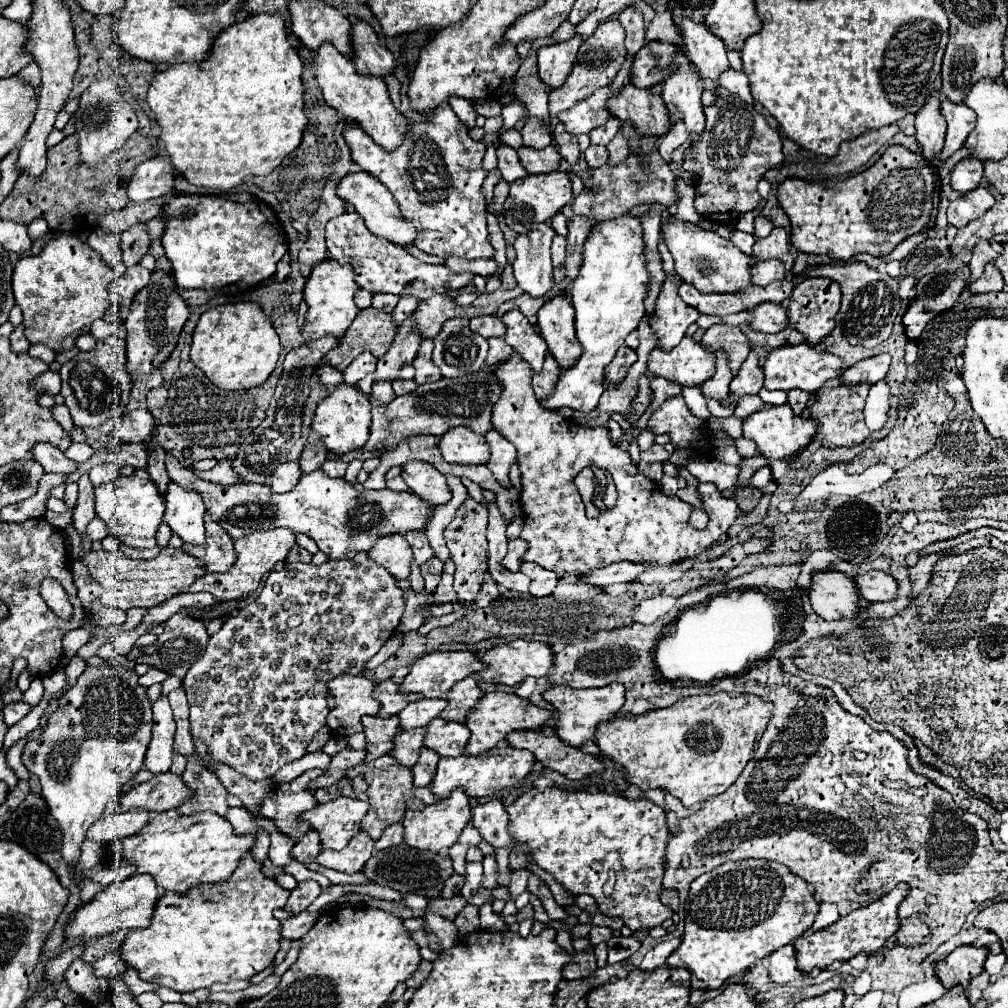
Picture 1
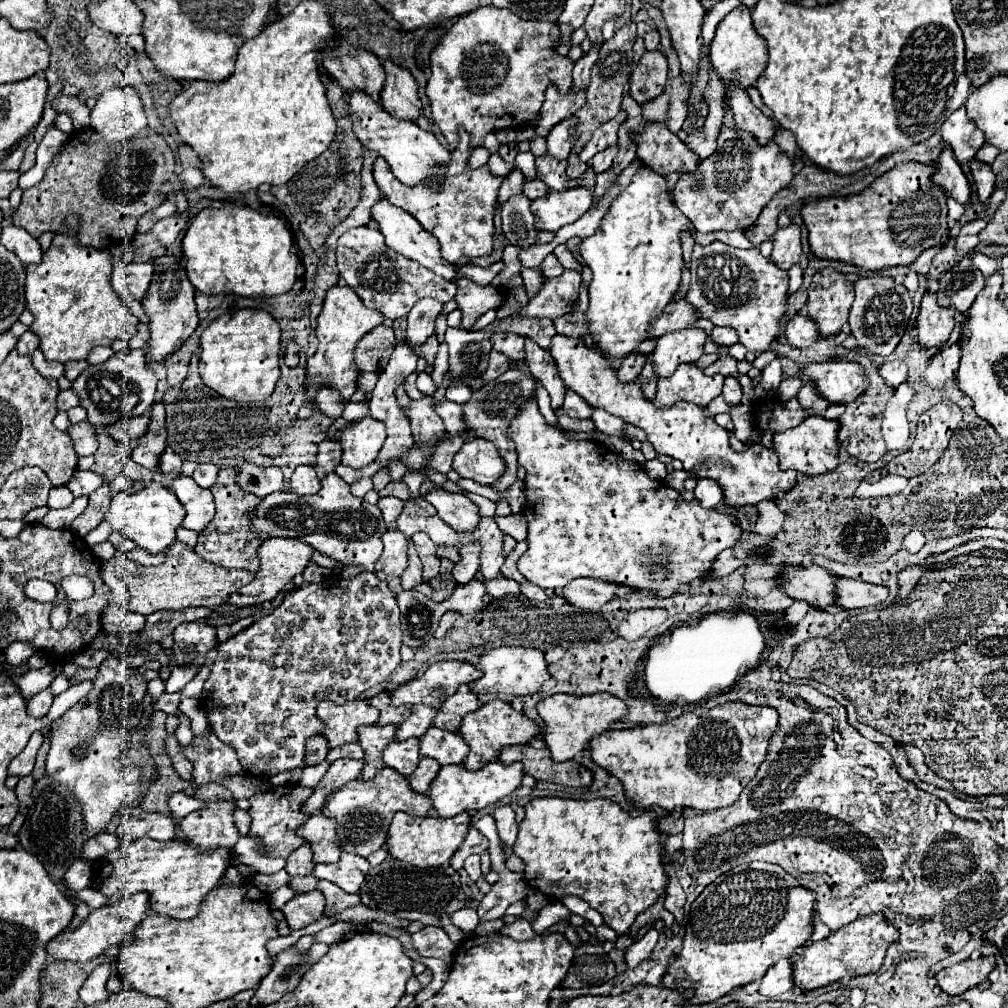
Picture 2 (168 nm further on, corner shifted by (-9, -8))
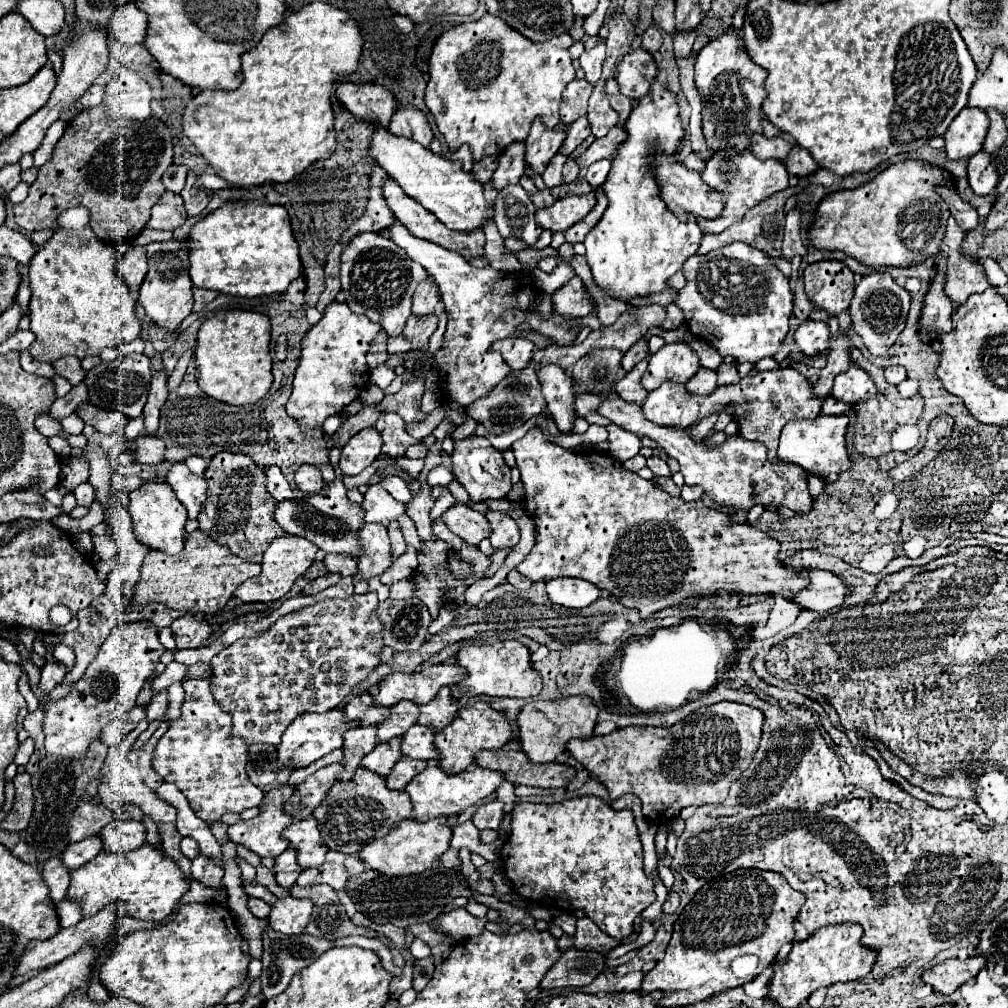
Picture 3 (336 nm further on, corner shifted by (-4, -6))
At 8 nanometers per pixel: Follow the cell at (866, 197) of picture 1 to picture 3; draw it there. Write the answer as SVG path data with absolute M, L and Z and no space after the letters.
M920 160L892 164L860 188L828 194L816 208L810 242L818 250L840 250L870 268L920 264L940 250L950 216L946 202L936 194L938 184L946 184L938 166Z

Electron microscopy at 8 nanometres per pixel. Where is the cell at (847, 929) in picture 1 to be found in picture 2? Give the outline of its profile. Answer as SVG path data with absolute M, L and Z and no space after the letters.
M869 914L865 918L859 918L847 926L843 926L837 932L831 932L821 942L813 942L809 946L803 946L801 952L791 960L793 968L793 984L801 988L803 992L817 990L821 986L833 984L841 980L843 976L861 976L861 974L873 974L881 968L885 952L891 942L899 938L899 932L885 920L881 914Z

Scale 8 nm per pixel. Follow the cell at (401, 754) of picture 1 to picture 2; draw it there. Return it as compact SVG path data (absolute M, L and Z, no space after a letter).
M409 738L409 740L393 740L385 752L383 752L383 762L385 766L401 772L403 776L411 776L413 770L419 764L419 740Z

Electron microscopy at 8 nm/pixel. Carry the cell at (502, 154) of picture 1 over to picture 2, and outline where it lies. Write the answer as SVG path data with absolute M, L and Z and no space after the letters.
M537 178L537 180L527 180L525 182L525 188L523 188L523 194L529 198L529 200L537 200L541 196L545 196L549 192L549 188Z

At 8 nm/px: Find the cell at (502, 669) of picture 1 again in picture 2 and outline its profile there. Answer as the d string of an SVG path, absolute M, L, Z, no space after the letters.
M501 646L501 648L493 648L487 650L479 662L475 664L483 676L479 680L473 682L471 692L475 694L513 694L513 696L523 696L523 694L537 694L543 686L545 680L549 680L549 672L547 672L547 662L543 658L543 652L537 648L523 648L523 646Z

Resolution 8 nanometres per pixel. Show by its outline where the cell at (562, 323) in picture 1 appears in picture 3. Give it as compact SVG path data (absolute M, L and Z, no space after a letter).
M608 390L606 394L598 394L604 402L600 402L600 414L604 414L610 422L616 426L648 436L654 440L670 458L680 462L680 472L684 476L684 482L688 486L696 484L704 488L704 492L720 506L732 506L732 508L744 508L750 510L754 504L762 504L764 508L778 508L780 504L794 510L794 512L808 512L812 508L812 496L808 492L806 472L796 464L784 464L784 462L770 462L764 450L762 442L750 442L744 438L730 436L726 442L712 446L708 438L694 440L690 428L678 426L658 426L644 418L642 406L622 400L616 390Z

